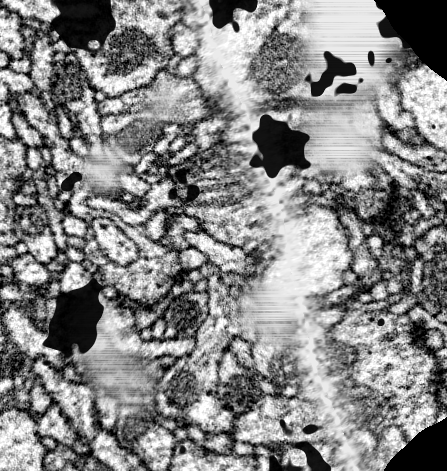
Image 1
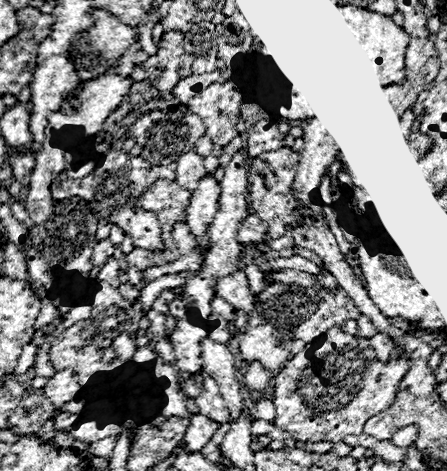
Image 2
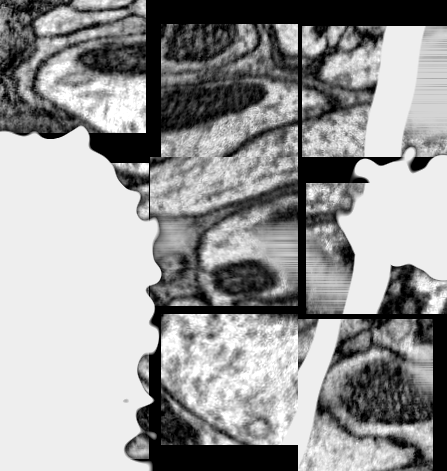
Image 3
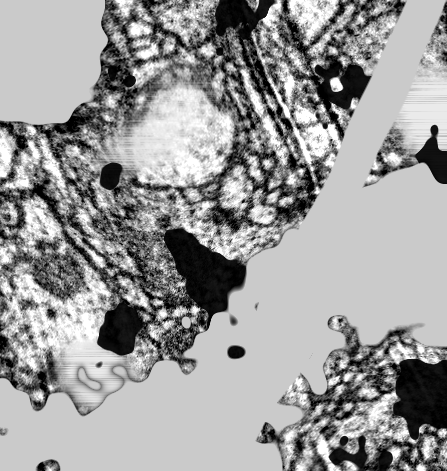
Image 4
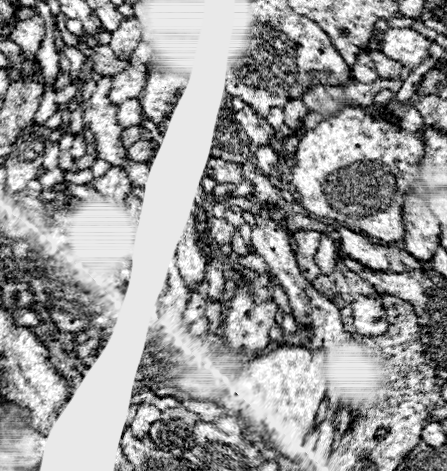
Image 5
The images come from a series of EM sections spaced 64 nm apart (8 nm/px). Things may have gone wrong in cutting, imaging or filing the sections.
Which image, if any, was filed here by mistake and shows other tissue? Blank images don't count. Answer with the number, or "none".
3

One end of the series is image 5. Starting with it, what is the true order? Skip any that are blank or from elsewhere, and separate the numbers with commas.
5, 2, 1, 4

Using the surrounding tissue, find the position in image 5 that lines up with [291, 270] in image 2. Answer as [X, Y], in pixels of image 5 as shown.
[238, 180]

